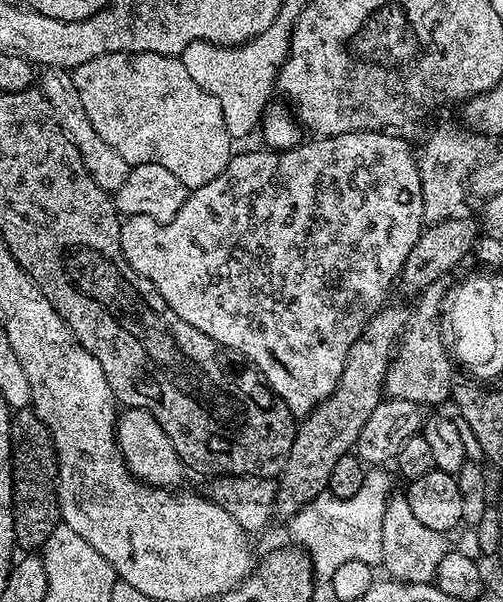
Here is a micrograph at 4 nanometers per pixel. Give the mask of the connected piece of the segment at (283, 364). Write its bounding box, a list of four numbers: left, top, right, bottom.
[120,130,424,420]

